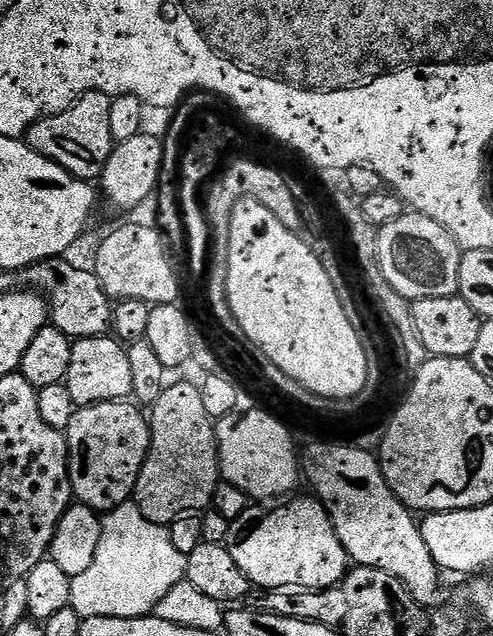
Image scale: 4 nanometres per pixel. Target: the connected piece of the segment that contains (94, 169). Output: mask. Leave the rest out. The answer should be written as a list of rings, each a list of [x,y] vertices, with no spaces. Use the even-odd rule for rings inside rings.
[[[88,92],[79,97],[71,107],[52,116],[44,116],[27,131],[25,140],[34,152],[60,164],[77,178],[88,182],[100,179],[103,167],[111,157],[116,142],[109,130],[109,106],[112,97],[104,92]]]

